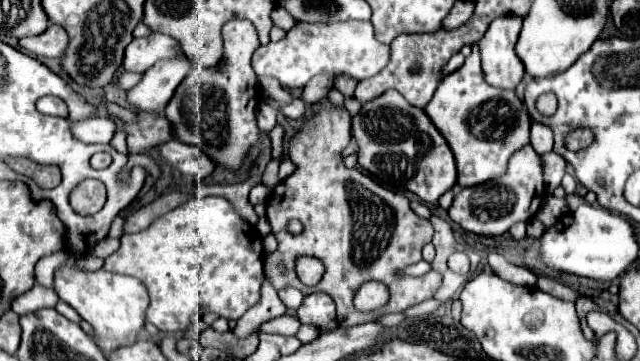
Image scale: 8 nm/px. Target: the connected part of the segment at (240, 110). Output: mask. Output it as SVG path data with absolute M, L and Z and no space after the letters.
M239 19L225 23L223 59L219 67L193 67L165 107L165 115L173 123L175 139L199 147L217 165L227 169L237 169L243 163L249 147L259 139L255 119L259 85L257 75L251 69L251 55L257 47L259 39L251 23Z

